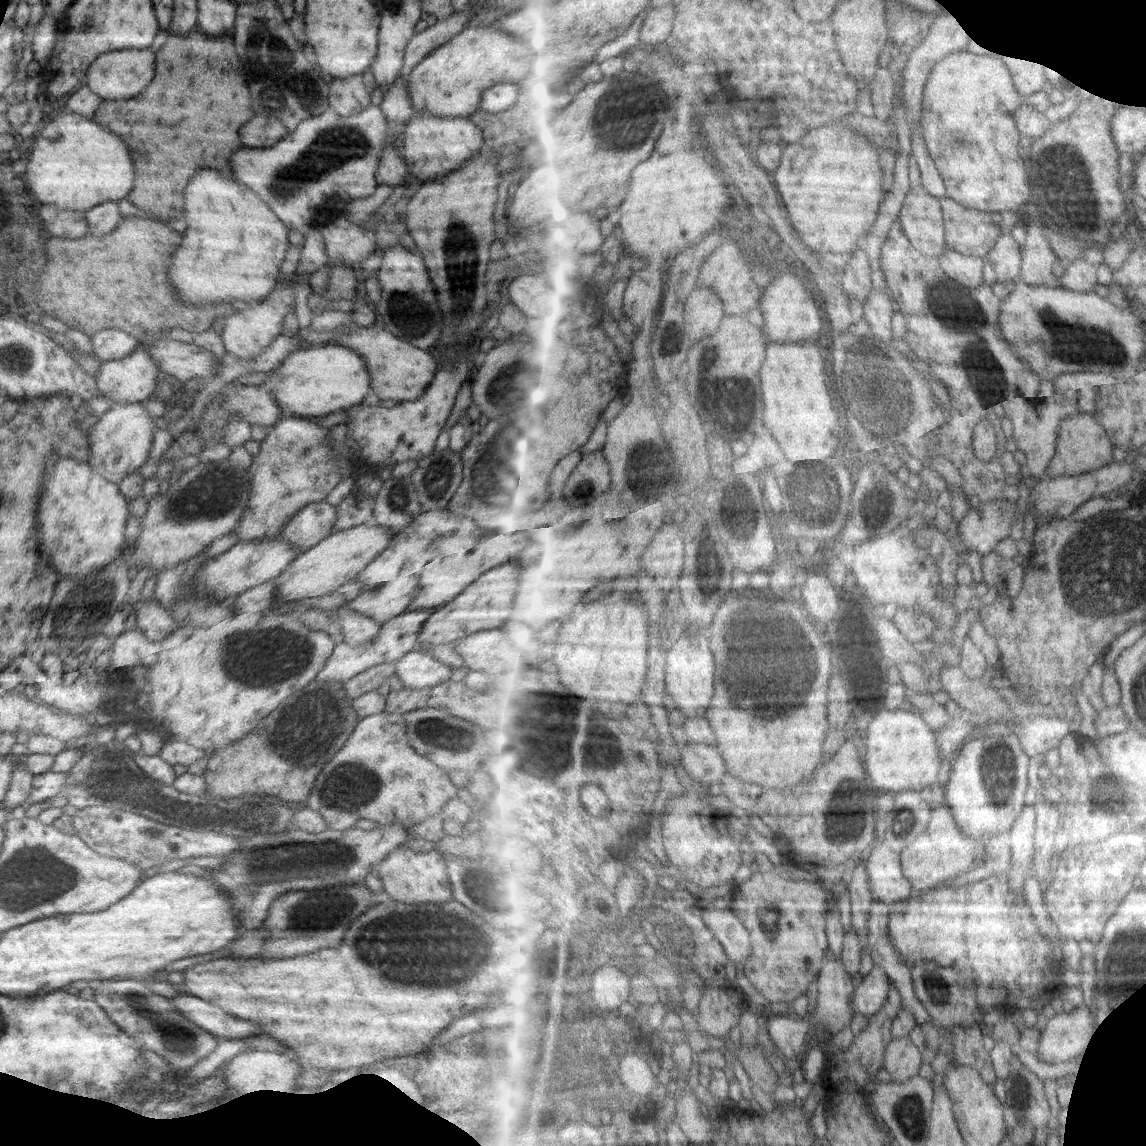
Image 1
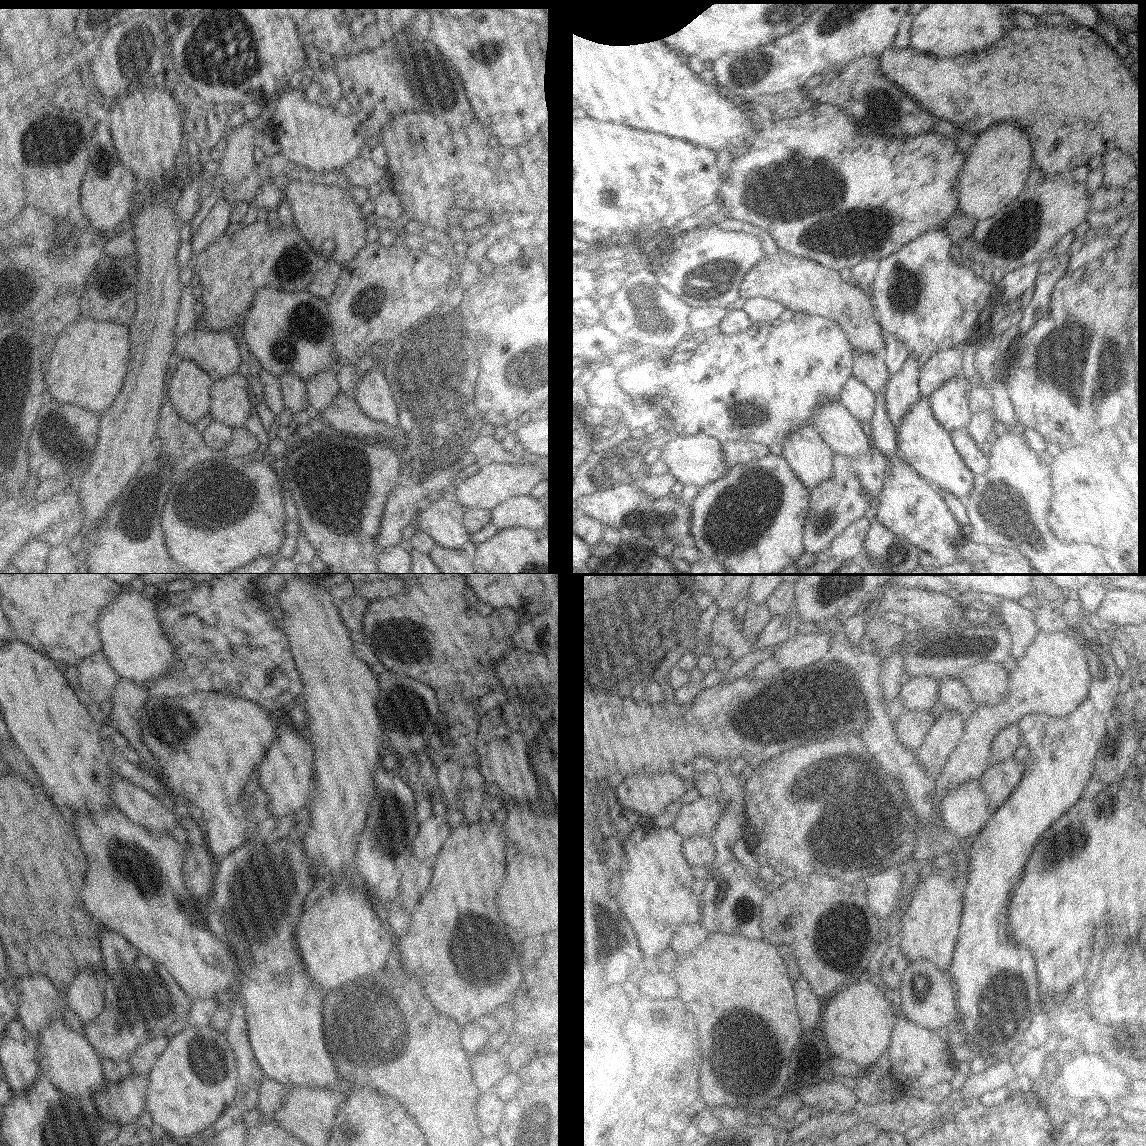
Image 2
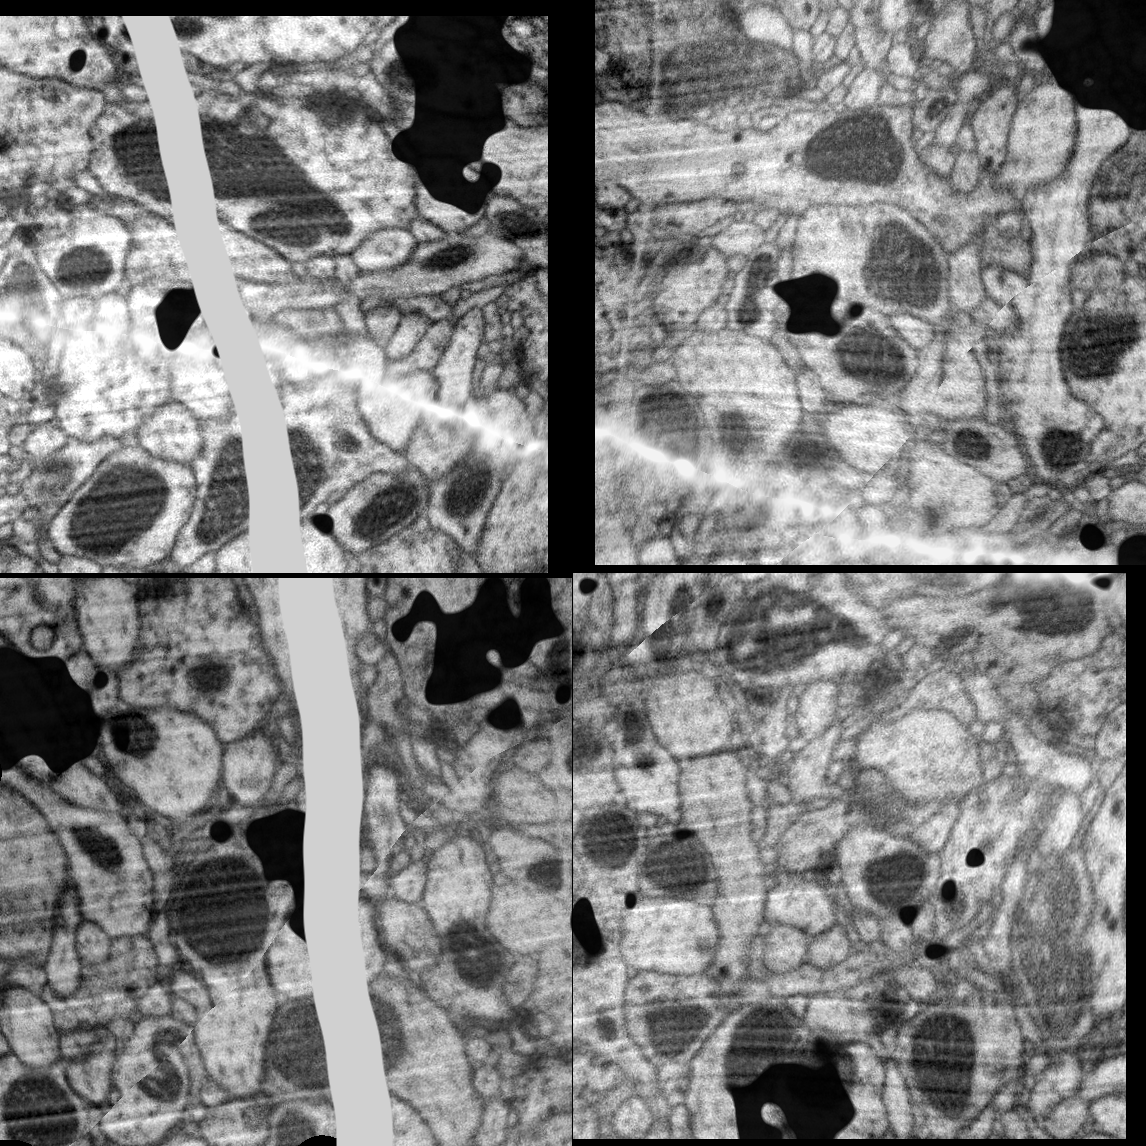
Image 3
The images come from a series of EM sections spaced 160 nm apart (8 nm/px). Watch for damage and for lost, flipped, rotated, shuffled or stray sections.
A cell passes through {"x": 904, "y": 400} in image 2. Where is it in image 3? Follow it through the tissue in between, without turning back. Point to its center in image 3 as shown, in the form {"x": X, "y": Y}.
{"x": 410, "y": 328}

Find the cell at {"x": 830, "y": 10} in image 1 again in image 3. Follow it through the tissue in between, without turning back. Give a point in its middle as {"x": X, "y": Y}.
{"x": 633, "y": 1120}

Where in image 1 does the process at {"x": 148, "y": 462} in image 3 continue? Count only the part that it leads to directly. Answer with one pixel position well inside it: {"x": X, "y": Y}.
{"x": 293, "y": 467}

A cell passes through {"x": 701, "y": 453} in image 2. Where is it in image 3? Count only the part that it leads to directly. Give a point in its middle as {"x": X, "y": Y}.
{"x": 45, "y": 440}

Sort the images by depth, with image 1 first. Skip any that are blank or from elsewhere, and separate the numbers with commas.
1, 2, 3

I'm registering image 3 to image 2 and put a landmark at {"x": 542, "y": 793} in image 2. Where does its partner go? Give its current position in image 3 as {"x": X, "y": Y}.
{"x": 539, "y": 830}

